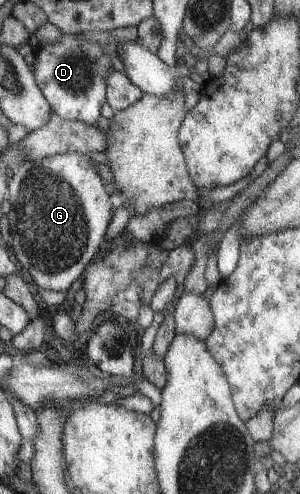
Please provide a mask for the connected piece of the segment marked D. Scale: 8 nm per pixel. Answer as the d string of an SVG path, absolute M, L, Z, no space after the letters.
M63 34L54 44L45 44L34 50L32 74L48 100L49 107L64 120L95 124L100 105L105 102L104 79L111 73L111 60L97 42L83 40L79 34Z

